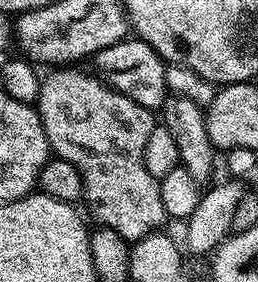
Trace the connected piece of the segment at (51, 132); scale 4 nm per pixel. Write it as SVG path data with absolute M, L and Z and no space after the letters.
M69 69L52 71L40 83L40 98L34 108L44 124L48 148L78 167L84 184L83 200L93 201L97 222L135 243L166 221L160 182L146 171L144 162L146 139L154 124L153 110L109 89L97 76Z

